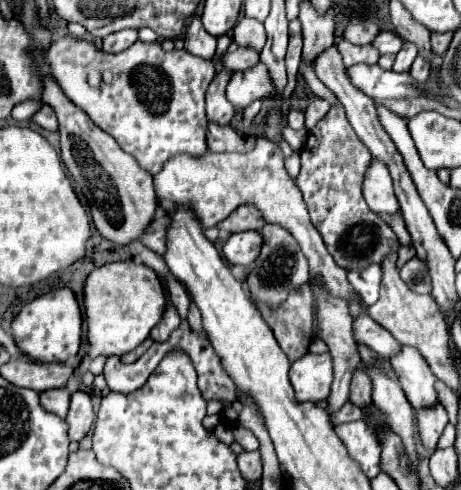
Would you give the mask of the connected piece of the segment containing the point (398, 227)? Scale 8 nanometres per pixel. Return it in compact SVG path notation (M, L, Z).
M401 212L393 215L382 213L379 215L392 228L401 246L409 245L411 243L411 237L406 229Z

